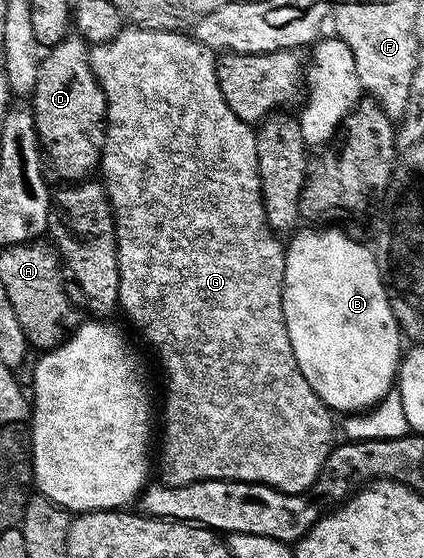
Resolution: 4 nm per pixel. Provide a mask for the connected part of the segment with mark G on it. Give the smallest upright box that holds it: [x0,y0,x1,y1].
[88,27,335,493]

